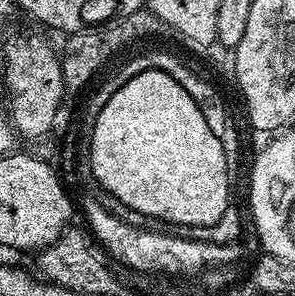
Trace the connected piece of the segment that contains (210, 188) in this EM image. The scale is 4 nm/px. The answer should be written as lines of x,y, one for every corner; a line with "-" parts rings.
165,72
138,74
118,90
102,106
102,110
91,121
89,164
92,178
103,191
109,192
118,202
134,210
141,218
162,220
170,225
173,220
206,222
222,211
223,199
230,196
228,189
228,156
224,153
225,141
210,130
202,110

